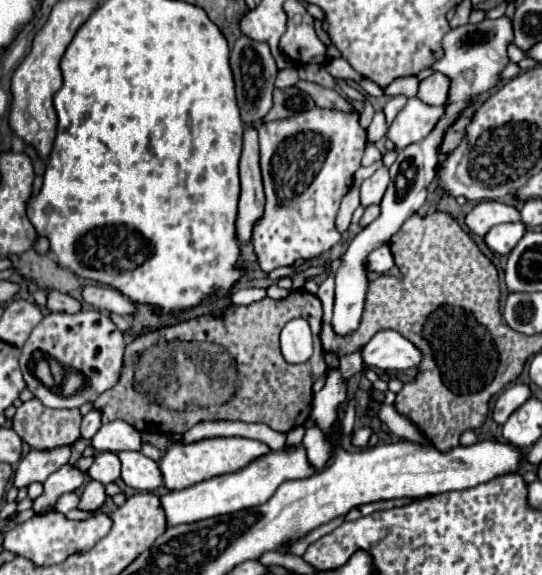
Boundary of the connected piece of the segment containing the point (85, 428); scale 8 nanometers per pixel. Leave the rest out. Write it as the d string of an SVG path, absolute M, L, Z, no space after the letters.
M91 409L85 417L83 417L83 423L81 423L81 437L85 439L91 439L101 427L101 411L97 409Z

